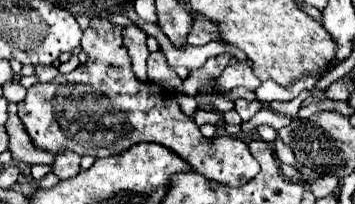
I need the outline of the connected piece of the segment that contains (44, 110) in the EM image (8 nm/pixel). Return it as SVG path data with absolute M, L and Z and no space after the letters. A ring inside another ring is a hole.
M94 18L84 30L82 50L88 54L92 82L38 82L28 88L28 96L18 104L18 116L36 146L52 150L52 154L72 150L80 156L90 154L94 158L106 158L138 142L154 142L184 158L194 172L226 186L242 186L258 174L260 166L242 140L230 136L206 140L198 126L180 110L170 90L136 78L128 50L122 44L122 26L114 26L106 18ZM92 90L102 90L102 94L92 94Z

